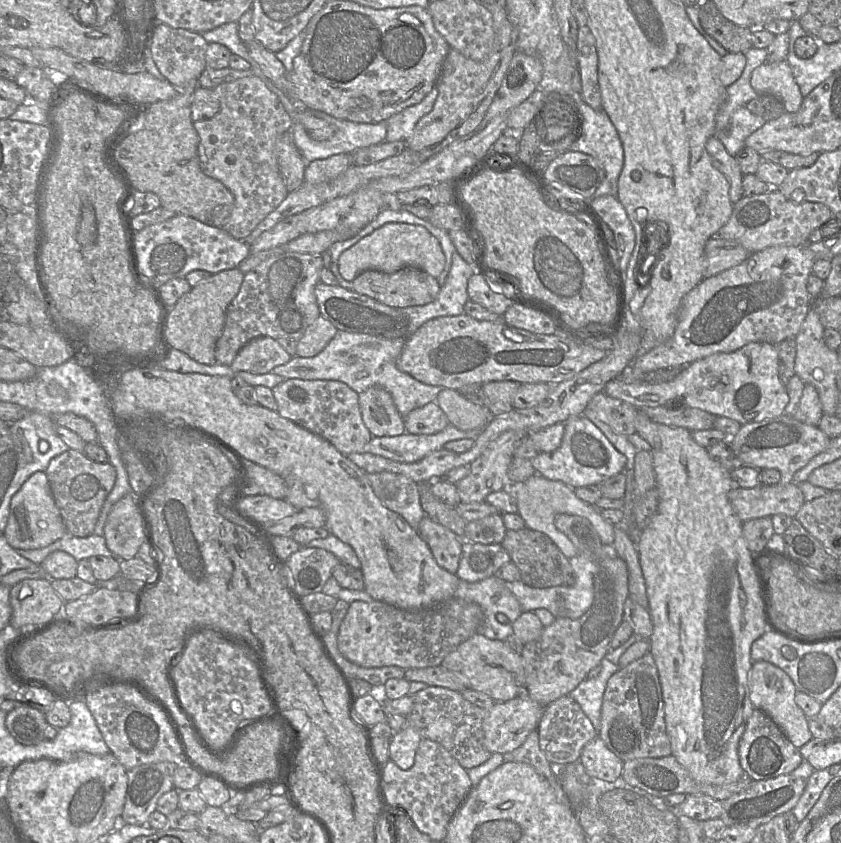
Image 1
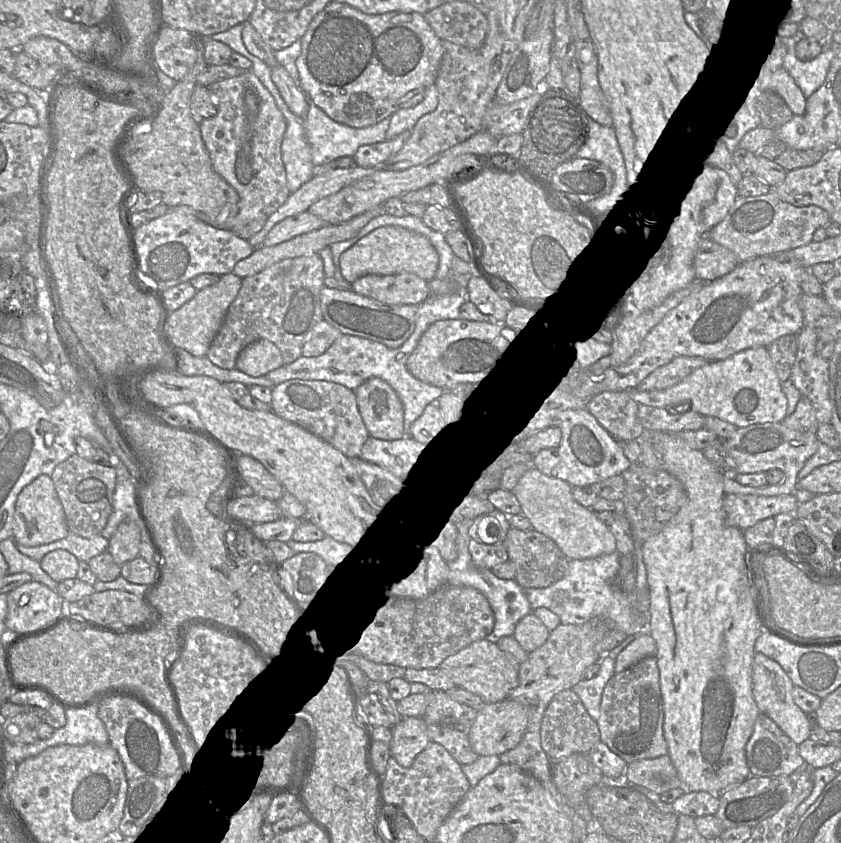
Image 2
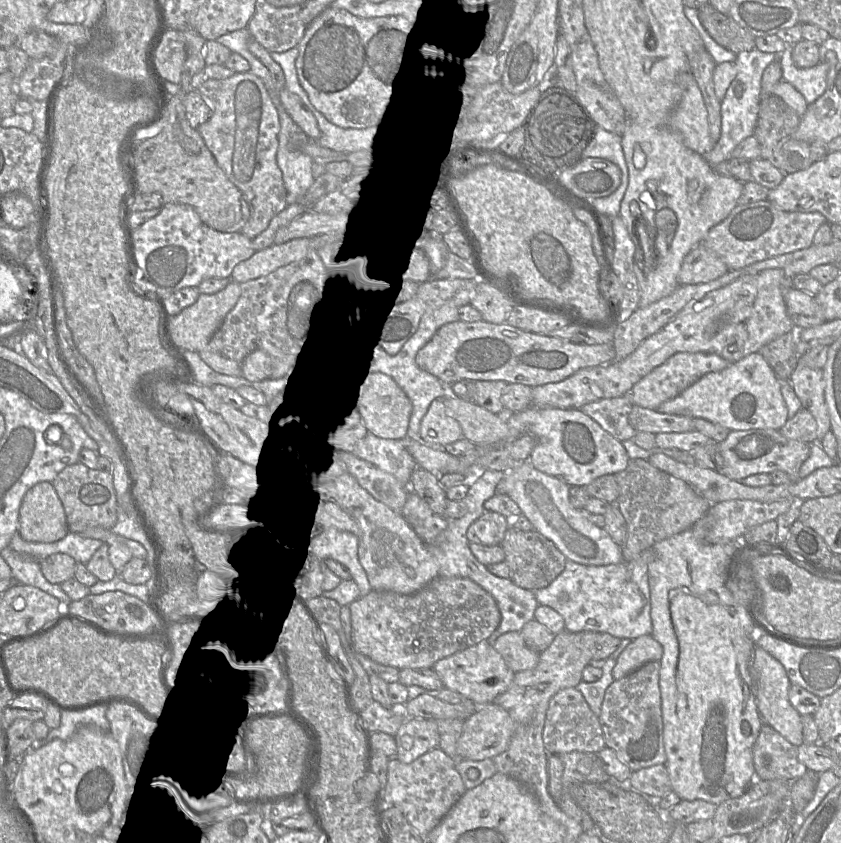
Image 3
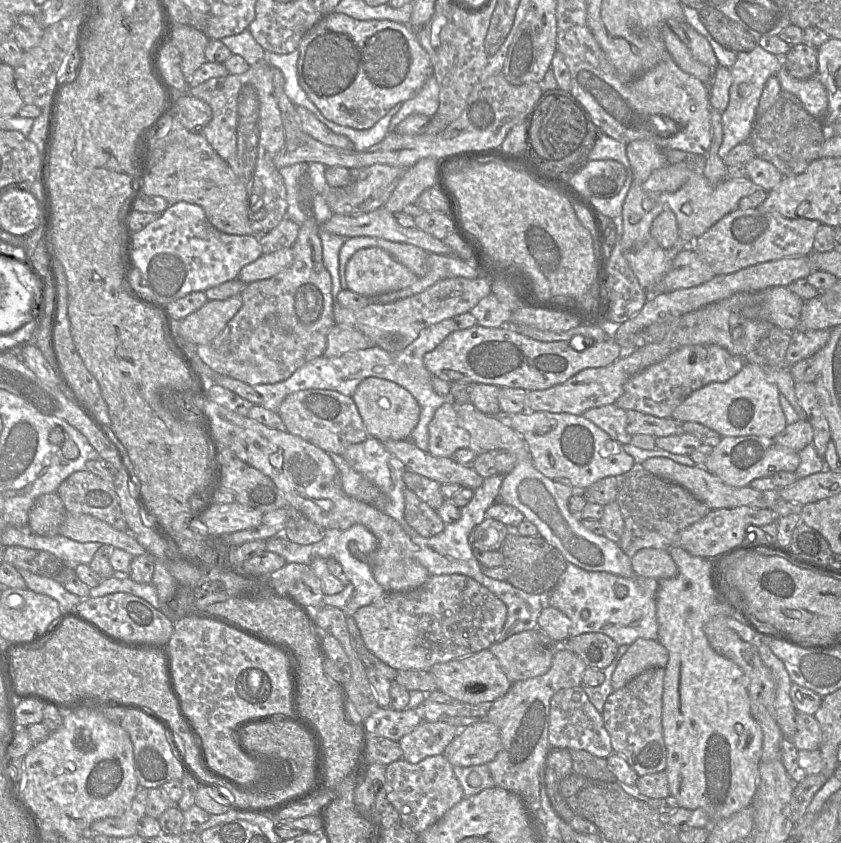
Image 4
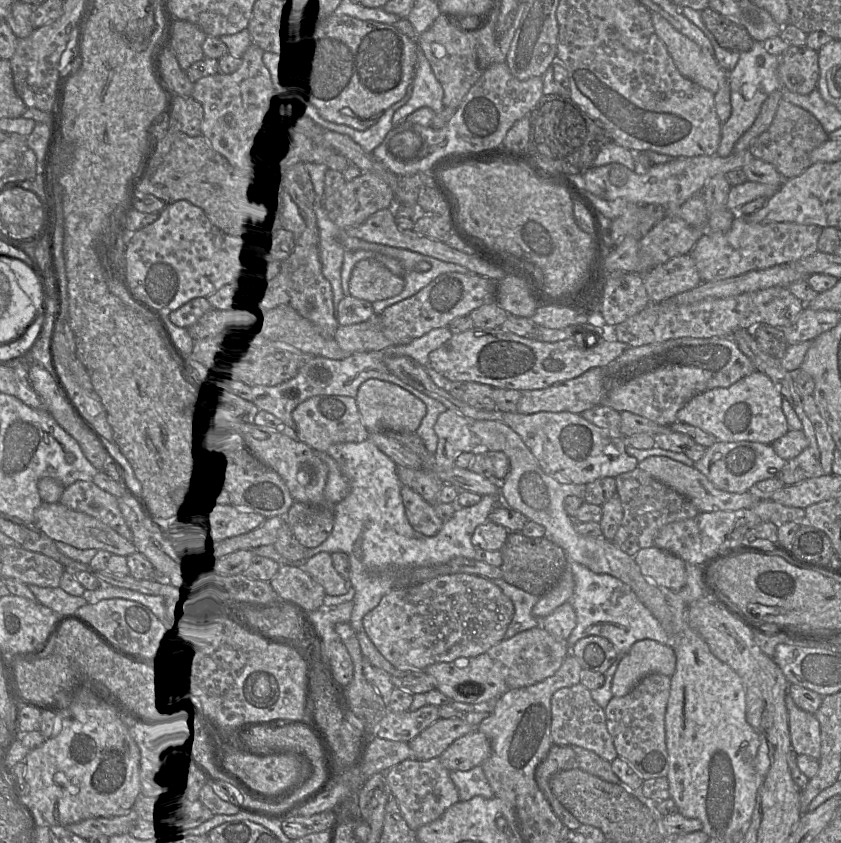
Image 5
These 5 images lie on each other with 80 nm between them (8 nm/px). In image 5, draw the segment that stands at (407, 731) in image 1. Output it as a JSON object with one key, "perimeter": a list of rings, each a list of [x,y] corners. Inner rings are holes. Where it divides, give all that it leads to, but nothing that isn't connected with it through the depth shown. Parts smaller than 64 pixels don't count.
{"perimeter":[[[439,718],[408,742],[412,753],[411,758],[418,761],[439,758],[456,739],[476,728],[461,719]]]}

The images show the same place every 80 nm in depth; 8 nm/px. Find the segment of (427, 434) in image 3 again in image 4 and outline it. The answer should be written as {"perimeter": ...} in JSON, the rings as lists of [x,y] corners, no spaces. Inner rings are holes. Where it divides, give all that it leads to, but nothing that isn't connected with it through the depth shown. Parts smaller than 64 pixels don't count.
{"perimeter":[[[455,401],[441,405],[428,425],[428,452],[451,457],[458,449],[471,447],[470,434],[461,426]]]}

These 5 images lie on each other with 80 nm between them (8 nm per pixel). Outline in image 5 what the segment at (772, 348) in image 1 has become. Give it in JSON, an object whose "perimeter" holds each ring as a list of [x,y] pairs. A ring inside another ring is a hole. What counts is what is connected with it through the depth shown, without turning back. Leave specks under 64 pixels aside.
{"perimeter":[[[756,370],[729,387],[713,388],[694,396],[677,412],[677,422],[698,427],[720,442],[751,441],[771,445],[789,431],[782,409],[783,398],[770,378]]]}

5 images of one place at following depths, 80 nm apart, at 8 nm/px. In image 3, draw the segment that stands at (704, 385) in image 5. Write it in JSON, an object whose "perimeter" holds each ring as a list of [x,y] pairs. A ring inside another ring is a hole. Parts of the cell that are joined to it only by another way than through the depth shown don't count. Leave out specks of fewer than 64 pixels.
{"perimeter":[[[680,352],[671,356],[663,364],[653,369],[625,393],[633,405],[656,410],[665,401],[671,400],[707,373],[721,371],[729,363],[714,353]]]}

